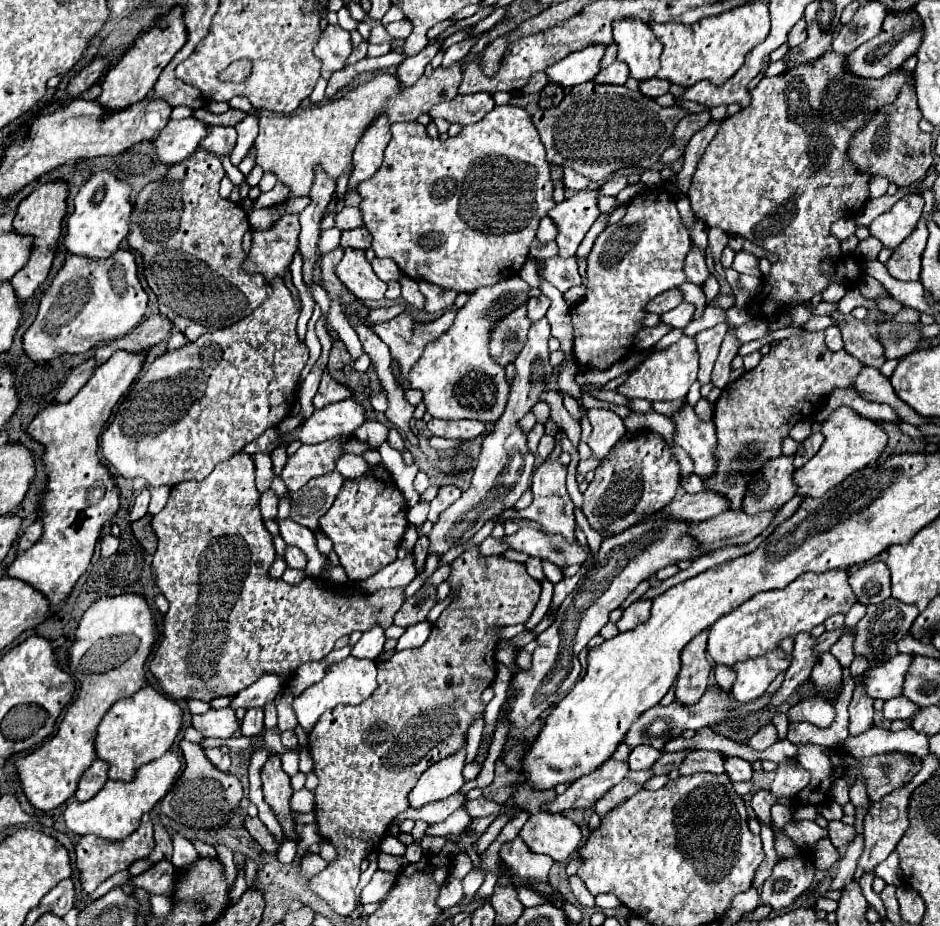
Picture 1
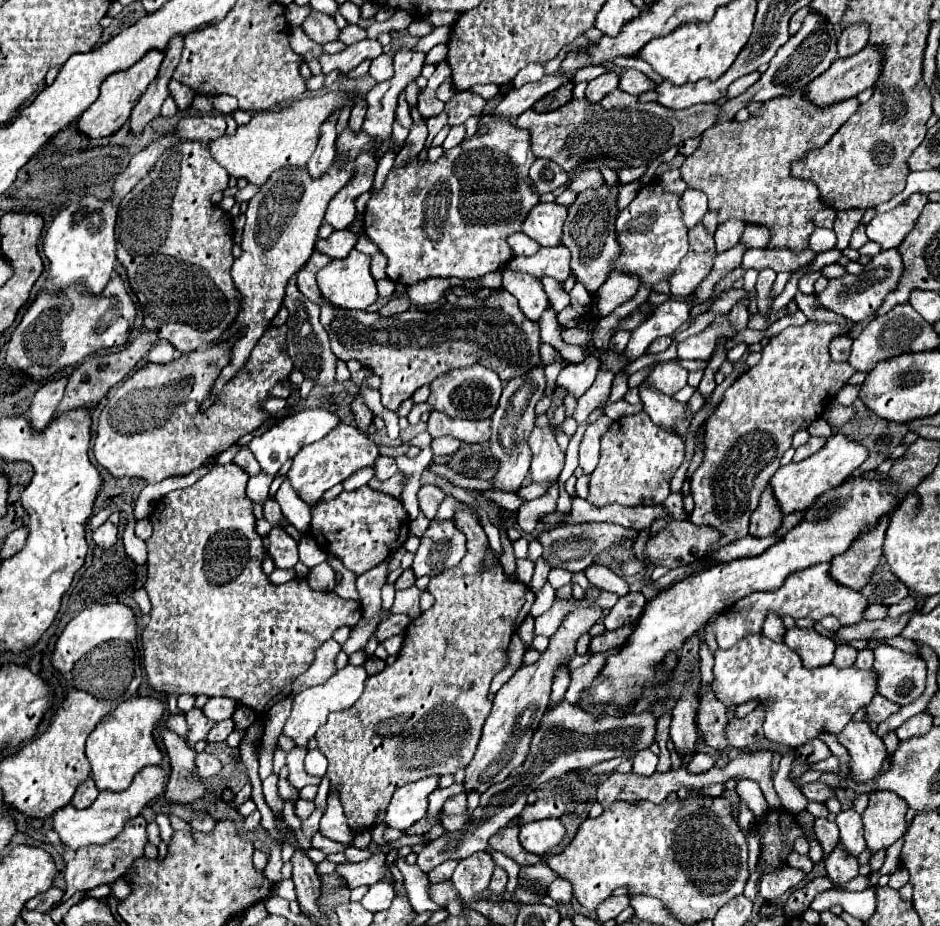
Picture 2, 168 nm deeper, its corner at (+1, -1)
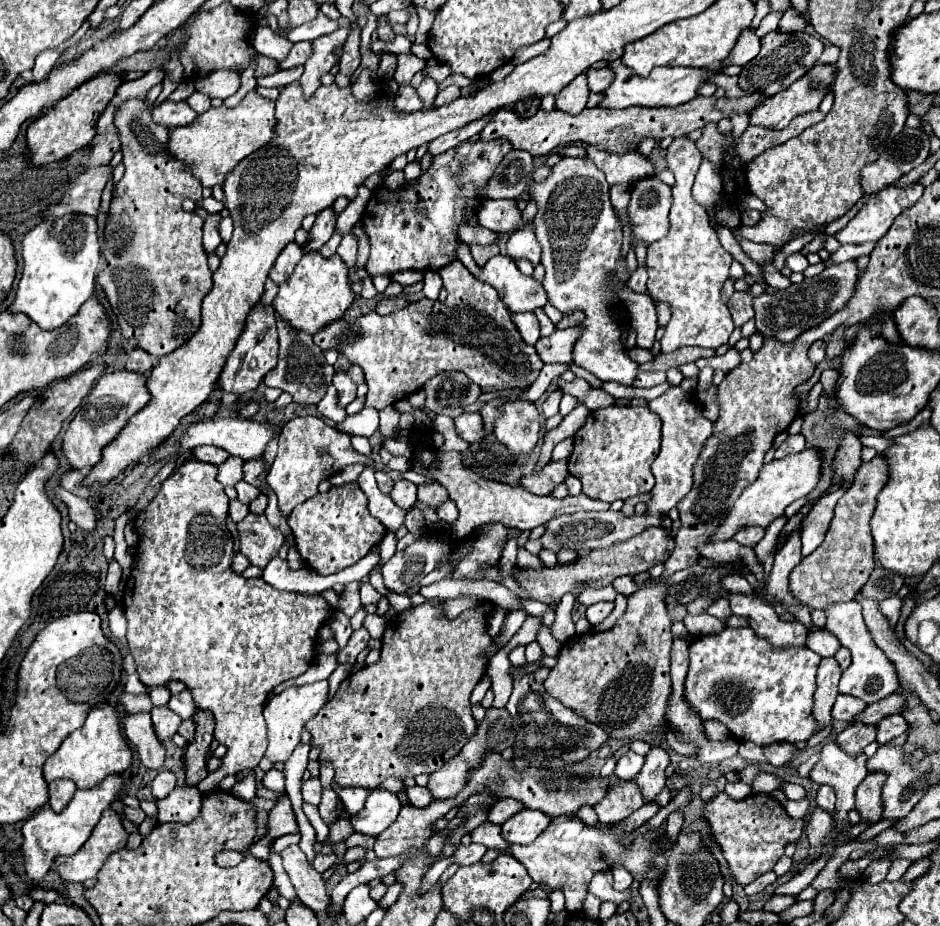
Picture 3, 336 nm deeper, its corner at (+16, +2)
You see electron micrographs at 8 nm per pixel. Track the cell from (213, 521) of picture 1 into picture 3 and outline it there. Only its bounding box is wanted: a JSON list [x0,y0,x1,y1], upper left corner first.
[124,460,334,794]

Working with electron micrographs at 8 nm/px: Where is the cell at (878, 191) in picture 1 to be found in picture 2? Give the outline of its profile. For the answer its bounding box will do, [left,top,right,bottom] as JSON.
[849,224,868,250]

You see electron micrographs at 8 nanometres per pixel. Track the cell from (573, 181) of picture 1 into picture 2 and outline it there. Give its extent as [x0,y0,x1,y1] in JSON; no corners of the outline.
[529,157,569,195]

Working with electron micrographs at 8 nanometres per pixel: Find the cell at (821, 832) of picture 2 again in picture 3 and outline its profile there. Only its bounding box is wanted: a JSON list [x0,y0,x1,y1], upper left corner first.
[704,792,804,886]

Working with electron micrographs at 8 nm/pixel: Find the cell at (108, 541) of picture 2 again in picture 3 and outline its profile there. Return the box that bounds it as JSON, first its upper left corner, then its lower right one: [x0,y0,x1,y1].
[58,488,96,532]

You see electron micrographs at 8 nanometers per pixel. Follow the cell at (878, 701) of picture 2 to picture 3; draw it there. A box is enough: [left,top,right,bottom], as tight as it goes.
[832,694,866,722]

